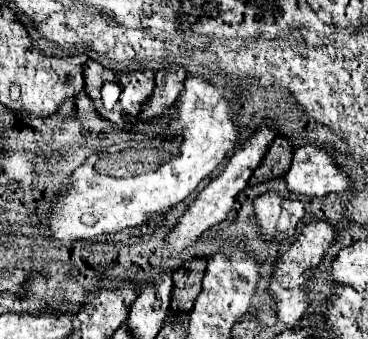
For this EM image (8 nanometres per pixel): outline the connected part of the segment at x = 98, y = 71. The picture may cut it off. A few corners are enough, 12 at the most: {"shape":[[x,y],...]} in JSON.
{"shape":[[92,60],[84,64],[84,90],[100,114],[100,88],[112,80],[108,68]]}

